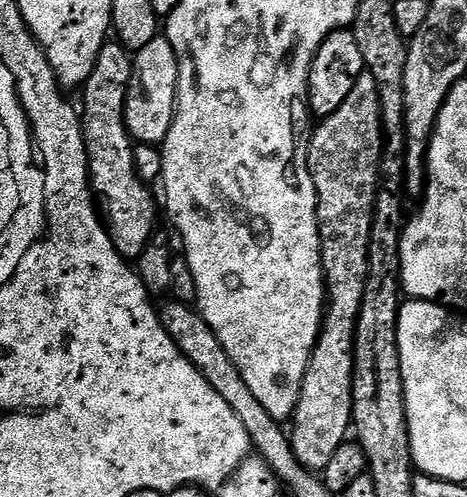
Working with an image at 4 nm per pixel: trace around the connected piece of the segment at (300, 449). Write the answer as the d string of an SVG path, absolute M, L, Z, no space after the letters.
M364 70L363 73L358 77L358 81L354 81L354 89L350 89L349 95L346 96L346 101L342 101L342 106L338 109L338 113L333 115L323 116L319 120L320 128L312 135L312 140L308 143L308 171L306 167L306 175L310 178L311 187L316 190L316 216L318 217L318 233L320 234L320 256L322 257L322 265L324 266L324 282L326 284L326 310L324 312L324 320L320 322L320 336L316 339L316 344L312 350L312 356L308 362L308 368L306 369L306 377L302 377L302 393L298 397L298 405L296 406L296 412L293 413L290 426L290 438L294 457L303 465L307 467L309 471L320 473L326 465L330 465L330 460L334 458L334 453L339 447L349 438L350 428L352 426L352 378L354 377L354 361L356 360L356 322L358 321L358 313L362 309L362 289L366 289L366 277L368 276L368 246L370 245L370 229L372 228L372 214L374 213L374 205L376 204L376 186L380 183L380 155L384 151L384 129L380 126L380 98L378 97L378 85L374 81L374 77L369 73L369 71Z

